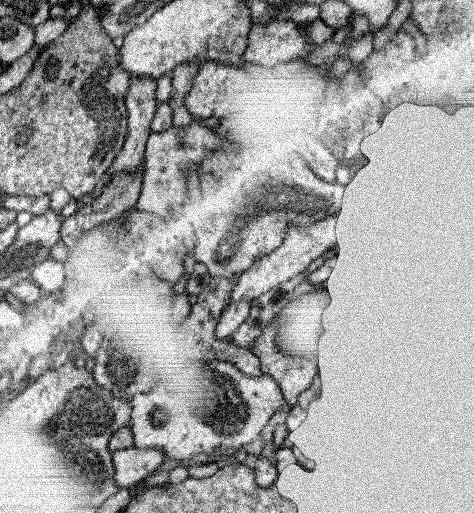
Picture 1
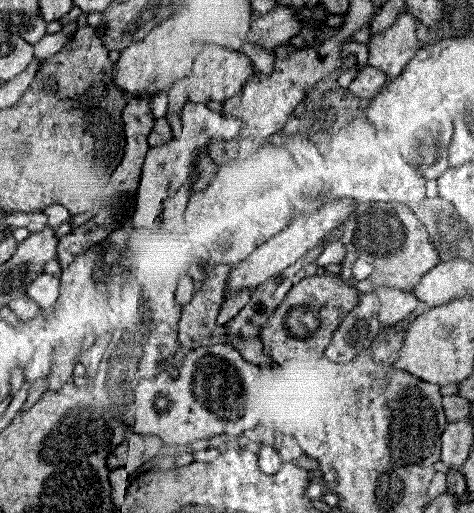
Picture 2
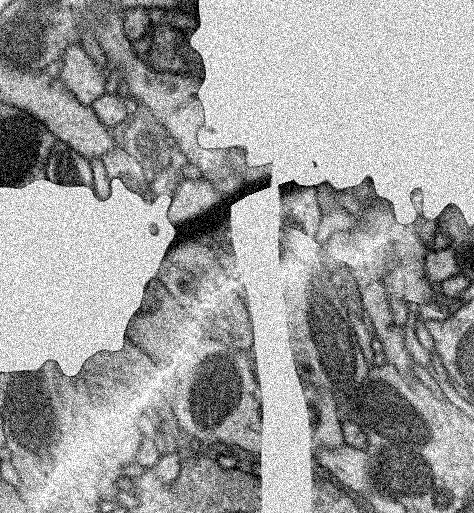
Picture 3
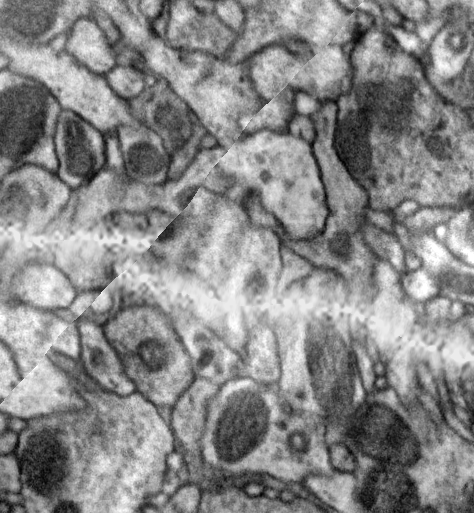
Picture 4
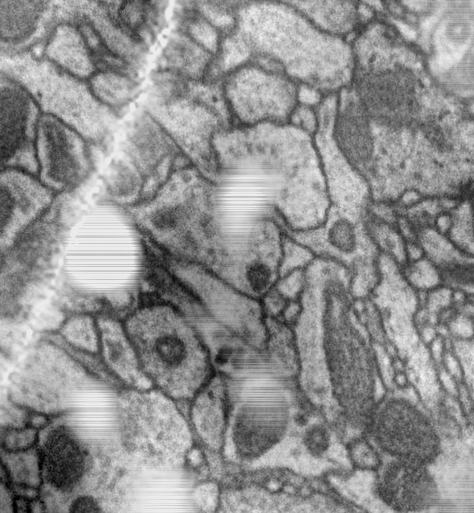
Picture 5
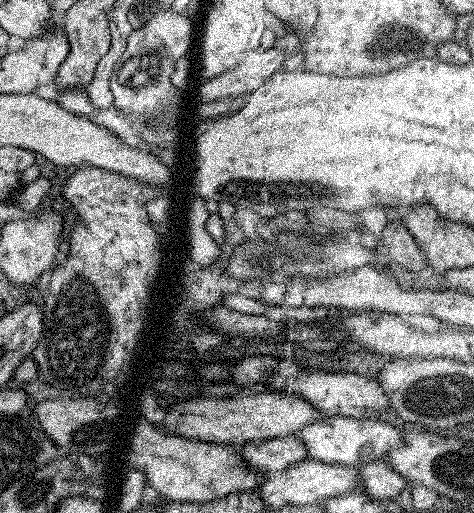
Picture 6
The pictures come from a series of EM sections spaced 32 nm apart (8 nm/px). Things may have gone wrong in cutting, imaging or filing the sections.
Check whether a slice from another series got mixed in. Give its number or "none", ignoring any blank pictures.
6

